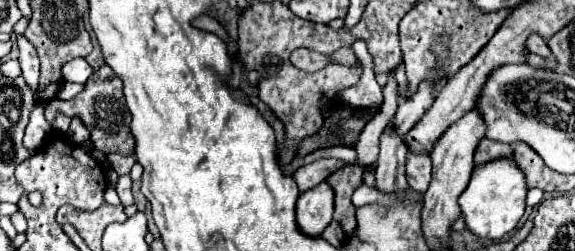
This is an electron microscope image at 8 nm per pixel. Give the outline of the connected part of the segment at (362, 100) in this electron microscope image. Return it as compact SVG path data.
M357 40L353 44L353 48L357 48L357 56L359 62L363 66L363 74L359 78L359 82L355 86L349 86L347 90L341 90L341 100L351 106L351 108L380 108L383 103L383 92L381 86L375 80L375 72L373 72L373 58L367 50L367 44L363 40Z

